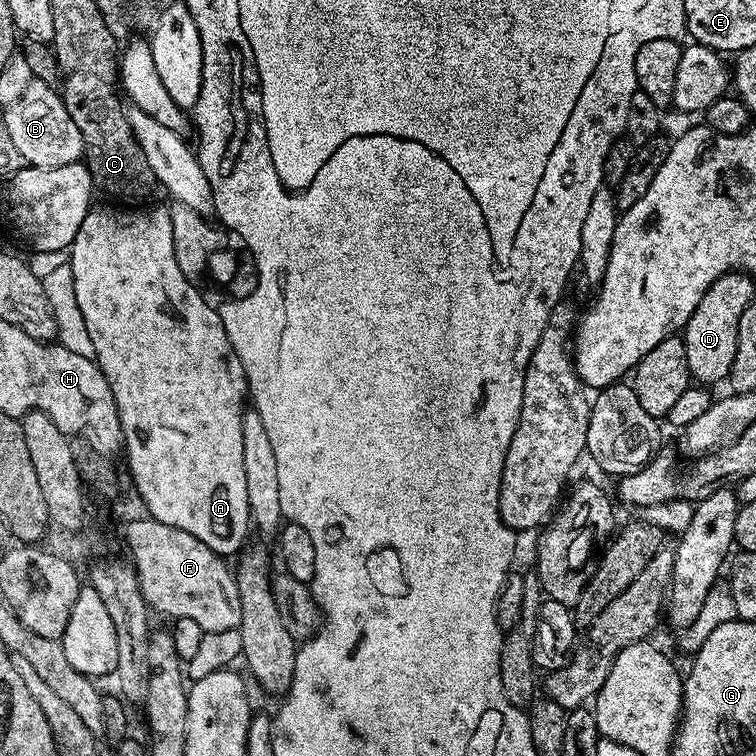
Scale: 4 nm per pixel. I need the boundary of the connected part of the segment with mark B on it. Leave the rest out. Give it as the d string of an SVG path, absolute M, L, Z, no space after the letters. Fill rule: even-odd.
M33 79L2 118L14 147L21 151L31 167L57 168L75 164L83 157L82 134L78 134L78 126L74 126L70 114L66 114L63 95L51 84Z

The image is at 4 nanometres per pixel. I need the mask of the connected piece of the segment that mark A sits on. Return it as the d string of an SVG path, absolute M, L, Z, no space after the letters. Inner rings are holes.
M98 204L89 207L86 218L82 218L82 226L78 229L70 249L70 263L73 268L78 309L82 312L82 319L86 322L86 329L94 344L96 365L102 370L118 406L118 418L122 422L124 435L122 452L123 455L128 455L128 472L132 475L132 484L136 487L145 510L148 511L145 513L151 519L166 522L166 526L174 526L178 530L186 530L186 534L194 534L198 542L210 546L210 550L214 550L220 556L235 557L245 547L249 539L248 532L250 533L246 474L242 463L242 418L246 411L248 383L242 370L242 362L238 362L238 354L234 354L234 346L230 346L230 338L226 338L226 326L222 326L219 311L215 307L211 308L204 301L203 294L196 289L199 287L188 280L186 274L182 274L182 270L178 270L178 261L174 259L174 230L170 226L167 207L115 208L112 204Z

